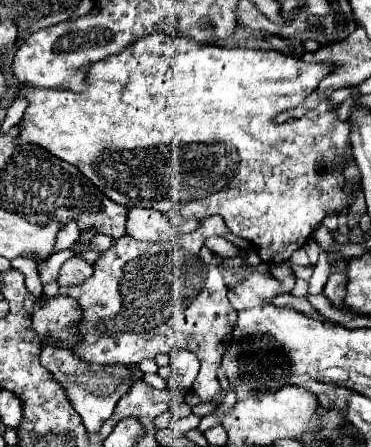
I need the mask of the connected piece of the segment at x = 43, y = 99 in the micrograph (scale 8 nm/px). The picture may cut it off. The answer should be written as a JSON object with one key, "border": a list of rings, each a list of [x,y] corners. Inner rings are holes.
{"border":[[[152,32],[134,44],[126,46],[120,54],[104,58],[104,62],[94,62],[86,66],[86,82],[88,88],[82,92],[70,92],[70,90],[48,90],[48,88],[30,88],[22,86],[16,96],[22,96],[28,100],[28,106],[24,110],[24,116],[18,124],[20,134],[16,142],[20,144],[36,144],[44,150],[48,150],[52,156],[76,166],[100,192],[104,192],[110,200],[126,206],[126,204],[158,204],[158,206],[146,206],[154,208],[158,212],[168,212],[168,202],[172,204],[186,204],[192,200],[204,202],[204,218],[220,214],[226,222],[226,226],[240,238],[254,244],[258,256],[262,262],[282,264],[290,260],[292,252],[302,248],[314,234],[316,226],[324,220],[326,212],[340,212],[342,208],[352,204],[352,192],[354,186],[348,184],[342,176],[342,166],[338,164],[342,158],[352,156],[350,142],[348,142],[348,122],[338,122],[336,112],[328,112],[328,100],[320,102],[316,110],[306,112],[298,120],[288,120],[286,124],[276,126],[272,120],[276,114],[296,108],[304,102],[306,96],[310,96],[320,81],[334,71],[330,64],[308,64],[296,56],[286,56],[280,52],[264,52],[264,50],[248,50],[248,48],[218,48],[218,46],[204,46],[196,40],[186,38],[172,38],[168,34]],[[326,162],[326,172],[322,172],[320,164]]]}

